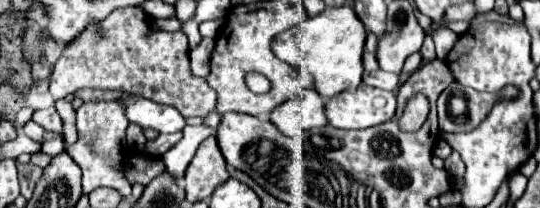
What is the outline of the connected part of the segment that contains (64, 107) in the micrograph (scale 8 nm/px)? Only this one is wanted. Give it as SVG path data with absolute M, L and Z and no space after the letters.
M59 100L55 102L55 108L63 120L63 134L65 134L65 144L71 146L73 142L77 142L77 128L75 128L75 110L67 100Z

